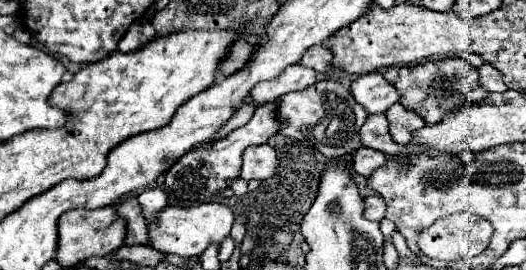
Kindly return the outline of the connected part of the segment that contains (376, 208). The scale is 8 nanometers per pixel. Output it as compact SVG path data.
M373 194L373 196L367 196L367 198L365 198L363 216L365 216L367 220L377 220L377 222L385 218L385 202L381 200L379 194Z

